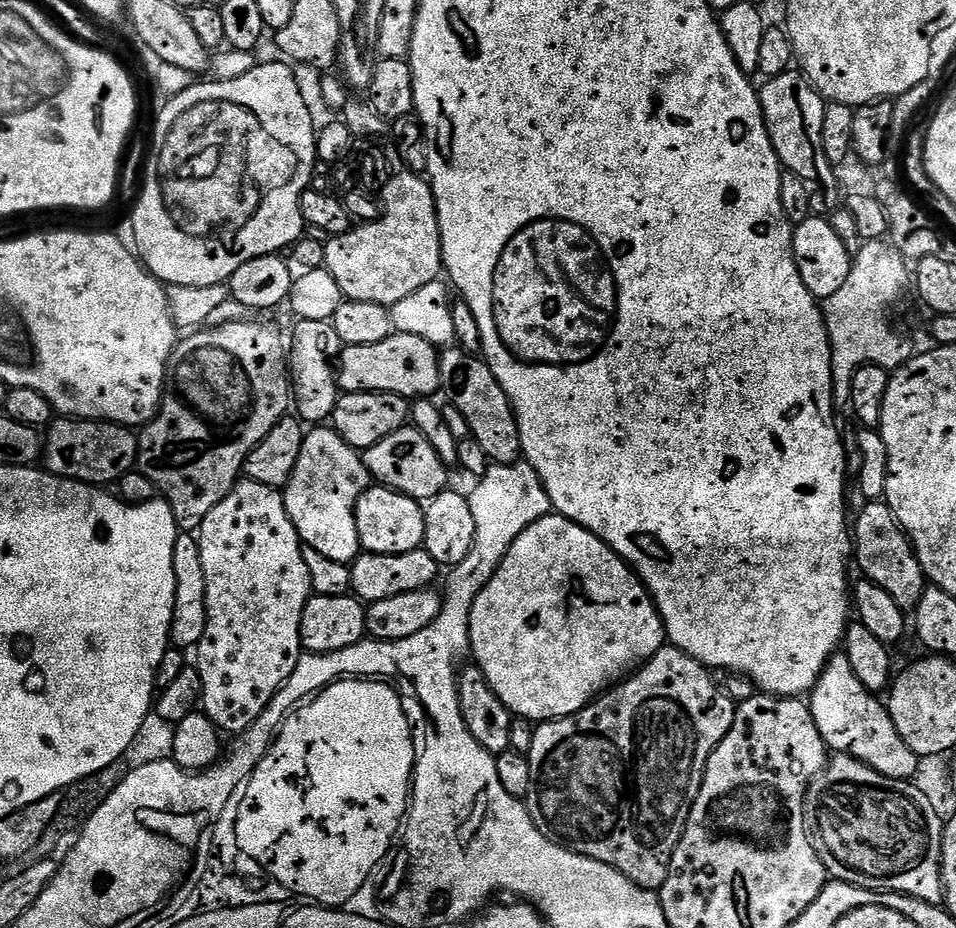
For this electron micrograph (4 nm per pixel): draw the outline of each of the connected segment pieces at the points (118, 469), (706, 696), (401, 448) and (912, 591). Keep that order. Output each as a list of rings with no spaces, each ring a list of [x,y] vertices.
[[[56,418],[47,425],[42,436],[43,467],[54,476],[60,476],[63,480],[77,480],[80,484],[115,485],[137,467],[136,456],[139,452],[137,433],[108,420]]]
[[[665,646],[659,648],[643,668],[633,672],[631,676],[603,693],[591,704],[587,704],[581,712],[576,712],[573,716],[563,716],[560,720],[541,723],[535,729],[533,744],[526,755],[530,768],[530,784],[526,803],[534,826],[538,826],[538,830],[542,830],[542,834],[548,840],[553,840],[572,852],[582,854],[586,858],[594,858],[618,870],[623,876],[630,878],[630,882],[638,888],[644,888],[647,892],[659,893],[660,888],[666,882],[672,855],[682,838],[690,810],[700,793],[710,754],[722,742],[722,738],[726,738],[736,717],[737,705],[734,700],[732,704],[731,698],[716,685],[716,680],[712,676],[715,675],[709,669],[694,658],[687,656],[682,650]]]
[[[411,426],[399,428],[394,434],[382,438],[382,442],[367,449],[363,457],[373,481],[415,500],[421,502],[433,500],[437,494],[449,487],[449,465],[444,464],[438,458],[438,454],[434,454],[434,446],[426,442],[426,438],[417,428]]]
[[[868,502],[863,505],[860,517],[854,520],[854,560],[860,563],[860,568],[865,577],[873,580],[905,614],[915,613],[918,602],[922,598],[926,587],[924,568],[920,565],[920,559],[916,557],[916,549],[912,547],[896,516],[884,502]]]

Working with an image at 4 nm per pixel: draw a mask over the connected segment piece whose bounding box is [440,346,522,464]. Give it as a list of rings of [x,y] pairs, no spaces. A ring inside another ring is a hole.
[[[459,346],[440,352],[440,392],[466,418],[470,436],[482,448],[485,458],[493,464],[515,464],[521,459],[520,431],[516,411],[506,390],[494,378],[490,366],[479,355],[465,352]]]

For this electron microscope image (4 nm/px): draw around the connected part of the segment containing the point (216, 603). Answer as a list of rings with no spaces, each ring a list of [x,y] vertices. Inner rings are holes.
[[[244,478],[232,487],[230,494],[206,514],[202,526],[198,530],[200,553],[202,554],[202,574],[206,578],[206,634],[202,634],[200,643],[194,649],[194,666],[200,671],[202,678],[202,712],[209,717],[221,733],[232,732],[239,734],[245,732],[254,722],[258,722],[258,714],[270,706],[277,692],[285,682],[294,674],[302,655],[300,647],[300,627],[302,626],[302,610],[306,606],[309,596],[313,595],[310,582],[310,570],[306,570],[306,561],[302,558],[302,541],[294,522],[290,522],[290,514],[286,514],[286,502],[281,489],[262,486],[258,482]]]

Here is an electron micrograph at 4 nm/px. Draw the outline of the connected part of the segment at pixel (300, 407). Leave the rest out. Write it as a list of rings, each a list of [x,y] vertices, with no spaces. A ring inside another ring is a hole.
[[[299,319],[290,336],[289,369],[292,381],[292,402],[297,417],[306,424],[316,426],[329,421],[337,404],[340,391],[334,362],[342,350],[337,331],[327,321]]]

